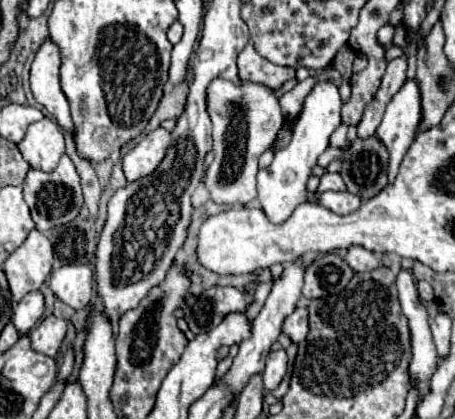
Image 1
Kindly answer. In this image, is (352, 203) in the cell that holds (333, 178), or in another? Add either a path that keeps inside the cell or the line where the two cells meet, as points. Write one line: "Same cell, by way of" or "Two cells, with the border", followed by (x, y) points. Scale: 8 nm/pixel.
Two cells, with the border (318, 202), (320, 200), (321, 194), (326, 193), (326, 191), (342, 192), (347, 190)

